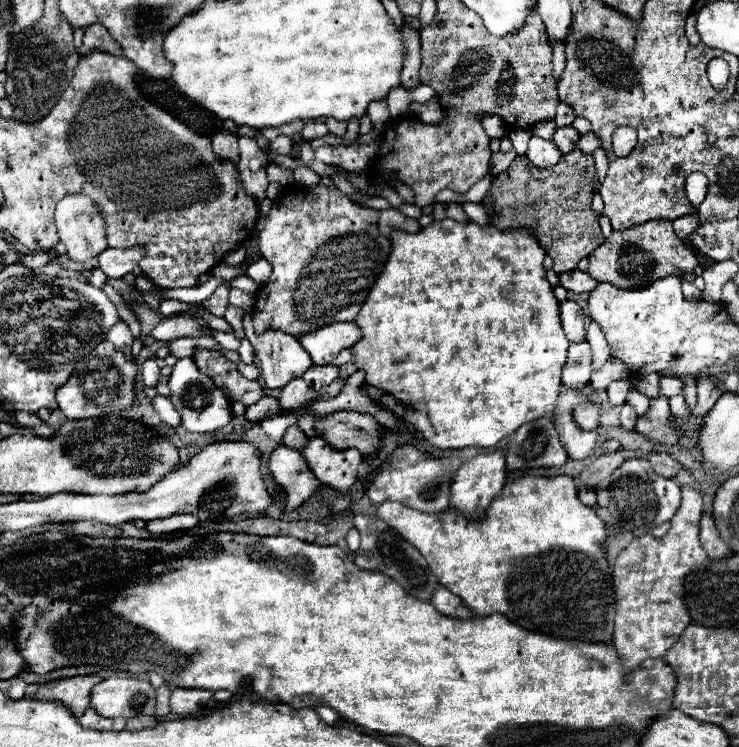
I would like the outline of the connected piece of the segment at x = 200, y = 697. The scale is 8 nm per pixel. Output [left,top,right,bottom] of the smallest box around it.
[171,688,213,716]

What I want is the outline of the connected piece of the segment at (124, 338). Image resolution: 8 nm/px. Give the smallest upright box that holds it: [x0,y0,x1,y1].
[107,320,133,352]

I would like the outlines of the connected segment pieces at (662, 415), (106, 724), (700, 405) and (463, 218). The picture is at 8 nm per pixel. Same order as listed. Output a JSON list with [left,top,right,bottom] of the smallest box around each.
[[635,396,679,446],[79,708,125,730],[691,378,721,418],[437,202,469,222]]

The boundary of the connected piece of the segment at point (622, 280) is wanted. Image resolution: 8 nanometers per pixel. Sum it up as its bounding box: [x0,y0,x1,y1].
[589,220,699,288]

